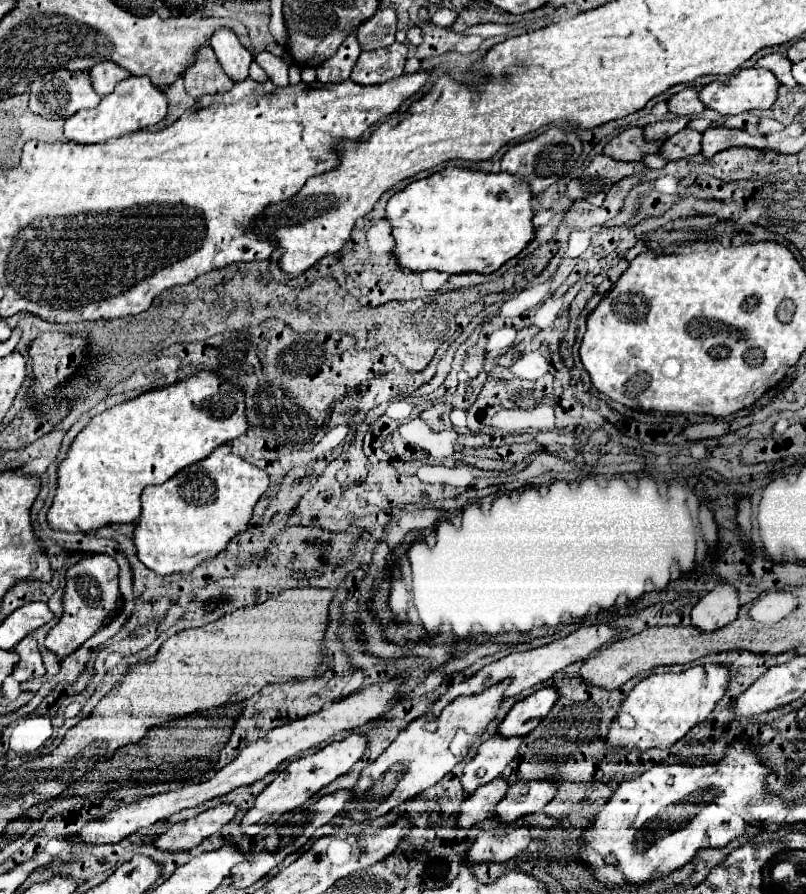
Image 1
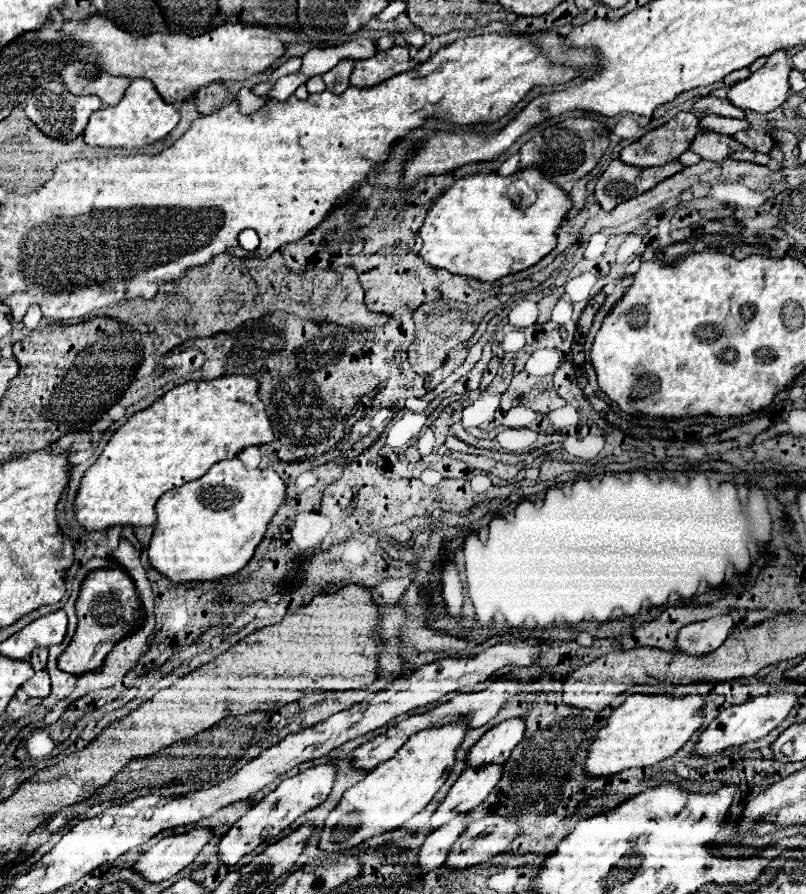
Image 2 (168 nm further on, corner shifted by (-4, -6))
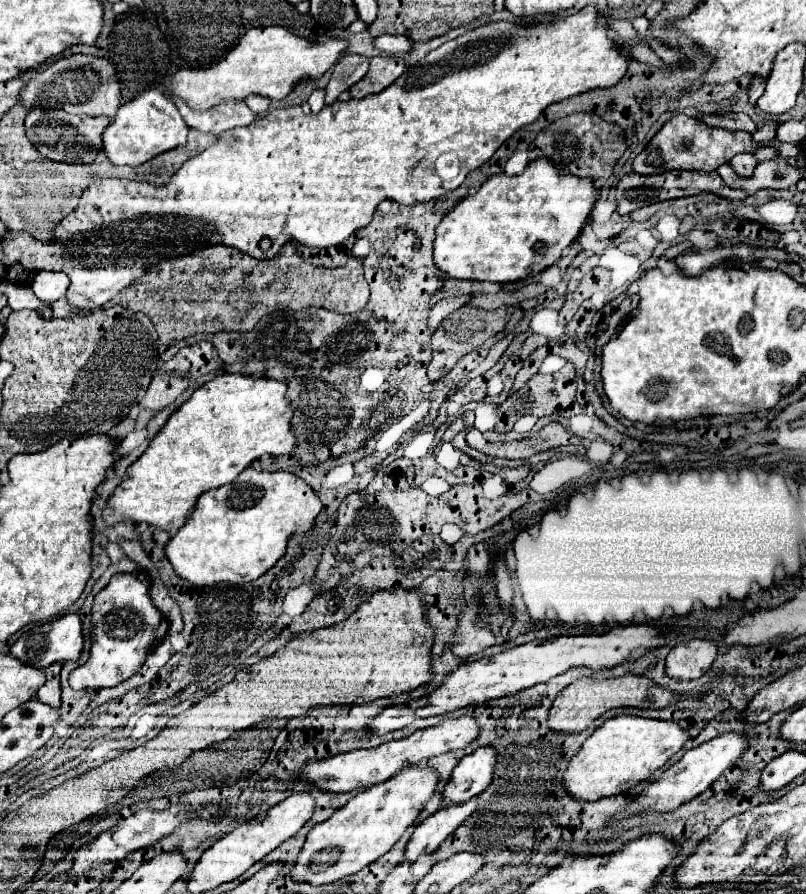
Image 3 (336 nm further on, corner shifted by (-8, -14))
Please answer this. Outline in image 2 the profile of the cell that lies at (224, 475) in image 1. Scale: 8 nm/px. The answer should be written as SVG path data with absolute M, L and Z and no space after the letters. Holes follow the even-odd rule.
M240 458L214 464L202 478L182 484L156 502L156 526L148 546L154 570L172 582L216 580L248 564L268 522L284 500L286 482L274 470L248 470Z

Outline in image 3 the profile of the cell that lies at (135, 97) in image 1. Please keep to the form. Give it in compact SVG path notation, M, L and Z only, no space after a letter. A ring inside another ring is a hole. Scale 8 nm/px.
M148 90L136 96L136 100L120 106L114 122L104 132L104 154L112 160L112 164L140 166L162 152L186 146L186 138L188 126L174 102L162 90Z

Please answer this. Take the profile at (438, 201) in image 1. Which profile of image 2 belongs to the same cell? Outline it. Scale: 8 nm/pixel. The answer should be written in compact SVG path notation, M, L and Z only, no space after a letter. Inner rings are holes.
M536 168L518 170L512 176L500 176L500 174L494 174L494 172L492 174L466 176L466 178L456 180L428 208L426 218L422 222L422 228L418 230L418 234L422 238L422 248L420 248L418 256L424 258L436 270L444 268L450 274L460 274L460 276L466 276L466 278L494 282L502 276L526 270L526 268L534 266L540 258L544 258L556 246L556 230L560 228L560 224L562 224L562 220L564 220L564 216L570 208L572 208L572 202L570 202L568 194L560 186L554 186L552 182L548 182ZM518 178L528 180L532 190L538 194L538 200L526 210L514 208L510 198L506 196L508 186Z

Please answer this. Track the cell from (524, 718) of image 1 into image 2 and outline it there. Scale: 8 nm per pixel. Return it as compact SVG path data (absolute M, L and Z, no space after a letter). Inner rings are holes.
M508 718L490 728L468 752L468 766L504 764L510 752L522 742L526 732L524 718Z

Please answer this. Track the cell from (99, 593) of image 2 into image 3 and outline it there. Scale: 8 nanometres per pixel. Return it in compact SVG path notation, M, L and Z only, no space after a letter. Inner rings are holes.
M114 574L110 584L94 598L94 644L88 662L70 674L70 686L74 690L100 690L132 678L142 668L146 654L156 646L156 630L162 620L162 612L150 600L148 580L136 574Z

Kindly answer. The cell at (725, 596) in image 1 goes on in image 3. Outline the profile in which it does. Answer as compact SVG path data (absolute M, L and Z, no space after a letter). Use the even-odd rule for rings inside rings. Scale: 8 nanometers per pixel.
M690 640L670 650L666 658L666 676L678 680L696 680L704 676L716 658L716 646L708 640Z

